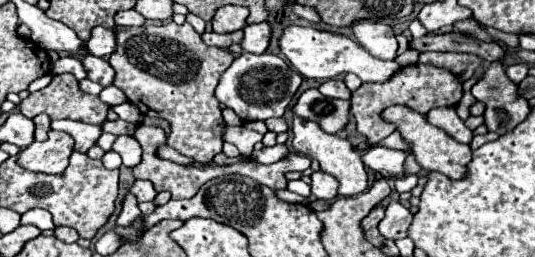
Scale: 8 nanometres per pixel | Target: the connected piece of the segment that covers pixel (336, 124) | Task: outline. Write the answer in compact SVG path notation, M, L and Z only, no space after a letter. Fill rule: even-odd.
M316 88L306 90L292 108L294 116L318 122L318 126L322 126L322 130L326 130L328 134L336 134L346 126L348 110L348 100L324 98Z

